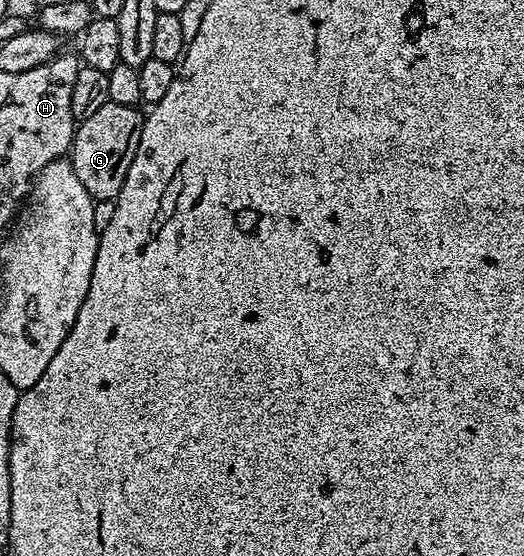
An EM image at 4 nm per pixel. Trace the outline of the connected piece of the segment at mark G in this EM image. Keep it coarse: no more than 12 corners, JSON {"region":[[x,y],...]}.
{"region":[[109,102],[77,123],[70,159],[93,201],[115,200],[145,113]]}

